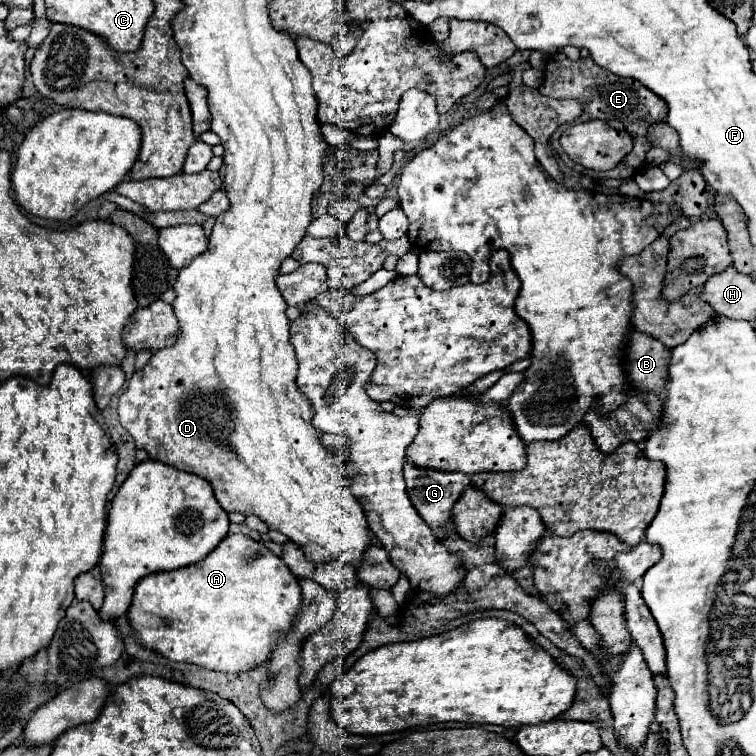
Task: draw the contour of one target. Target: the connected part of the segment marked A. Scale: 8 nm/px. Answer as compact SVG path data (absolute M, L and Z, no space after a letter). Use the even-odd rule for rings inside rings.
M228 534L204 560L200 560L196 564L190 564L190 566L184 566L184 568L178 568L178 570L172 570L172 572L150 574L150 576L138 580L138 584L134 586L134 596L132 596L132 602L130 602L130 608L128 608L126 616L128 616L128 622L130 622L132 630L136 632L136 638L140 640L140 644L144 648L148 648L148 650L154 650L154 652L162 654L168 660L188 662L188 664L196 664L196 666L204 666L208 670L220 670L220 672L246 672L246 670L252 670L252 668L256 668L256 666L260 666L260 664L264 664L268 660L274 644L280 638L284 638L286 632L290 630L290 624L296 618L300 602L302 602L300 584L288 572L288 566L282 562L282 558L274 556L264 544L252 540L252 538L248 538L244 534Z

